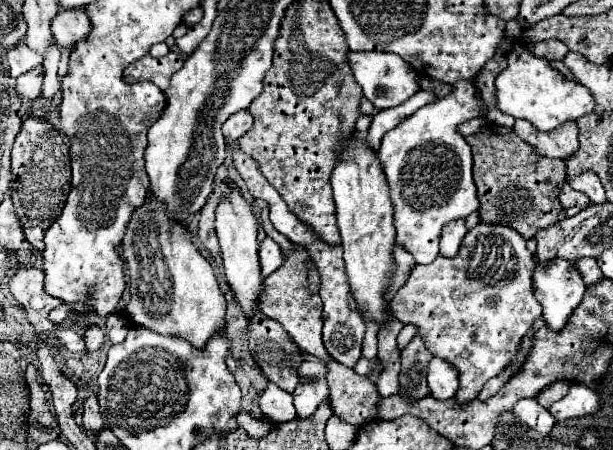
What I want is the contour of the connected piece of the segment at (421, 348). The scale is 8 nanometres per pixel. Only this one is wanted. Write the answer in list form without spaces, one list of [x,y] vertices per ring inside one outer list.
[[[414,336],[408,346],[402,350],[402,372],[400,372],[400,386],[410,396],[410,400],[420,400],[428,396],[426,386],[426,370],[428,362],[432,360],[432,352],[424,346],[424,338]]]

